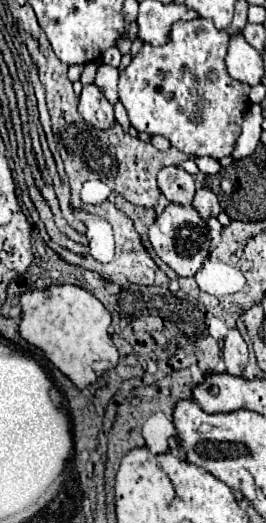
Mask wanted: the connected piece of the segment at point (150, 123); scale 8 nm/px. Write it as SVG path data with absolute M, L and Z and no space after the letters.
M196 18L190 22L180 22L172 26L170 42L164 46L144 44L140 54L130 62L130 66L120 74L118 94L124 104L130 124L138 132L160 134L170 140L174 148L186 152L188 156L210 156L220 160L232 154L236 140L242 130L242 116L248 108L248 92L250 86L234 80L224 64L224 56L228 52L228 32L216 30L210 20Z

